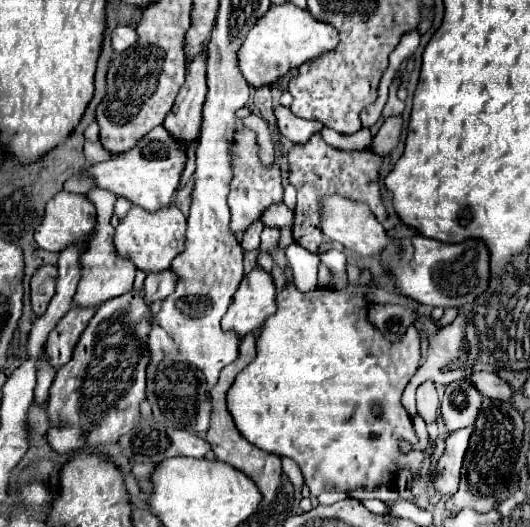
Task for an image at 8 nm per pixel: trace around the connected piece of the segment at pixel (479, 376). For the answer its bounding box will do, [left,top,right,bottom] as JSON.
[465,372,511,400]

